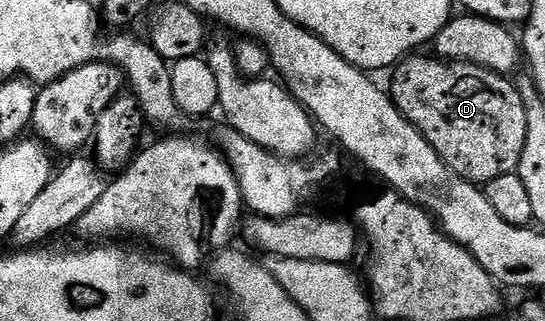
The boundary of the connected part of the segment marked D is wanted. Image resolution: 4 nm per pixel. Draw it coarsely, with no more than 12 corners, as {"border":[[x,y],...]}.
{"border":[[408,56],[390,97],[459,178],[519,171],[511,77]]}

